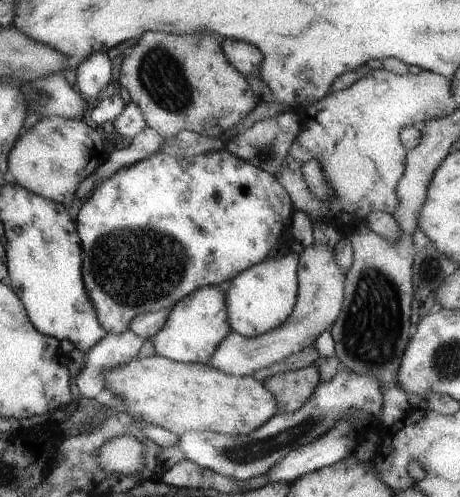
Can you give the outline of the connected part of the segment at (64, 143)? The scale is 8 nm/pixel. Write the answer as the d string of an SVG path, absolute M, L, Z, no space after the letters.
M51 116L44 117L34 127L23 133L10 155L9 170L15 178L15 182L20 183L28 190L56 202L71 205L77 200L76 194L78 194L80 184L86 178L90 178L108 158L104 138L96 128L88 126L81 117L71 119L63 116Z

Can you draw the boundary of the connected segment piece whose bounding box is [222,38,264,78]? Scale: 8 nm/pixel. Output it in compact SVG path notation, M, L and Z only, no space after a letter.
M226 38L222 42L222 48L224 48L226 58L242 74L247 74L247 76L248 74L256 74L260 78L259 68L261 67L261 62L264 61L264 58L262 58L264 55L260 54L260 50L256 46Z

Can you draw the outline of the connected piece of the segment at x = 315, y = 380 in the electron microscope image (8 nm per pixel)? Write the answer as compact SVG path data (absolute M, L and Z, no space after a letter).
M312 364L271 376L264 380L264 385L277 398L278 414L296 413L313 396L321 381L319 368Z

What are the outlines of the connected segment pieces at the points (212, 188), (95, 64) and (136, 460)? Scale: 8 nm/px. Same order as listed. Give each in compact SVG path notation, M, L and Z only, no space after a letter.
M226 149L191 157L175 157L156 151L149 157L119 170L114 176L101 182L88 196L77 220L79 233L85 246L84 267L87 289L97 306L102 324L110 333L120 334L129 329L130 321L137 315L152 313L160 309L171 309L193 290L201 289L206 285L218 286L226 280L231 281L245 269L268 258L273 246L277 244L282 235L290 230L294 211L293 199L276 176L262 170L261 167L254 166L253 163L246 162L245 159L239 159Z
M93 53L78 67L77 85L92 105L104 88L112 84L114 62L108 53Z
M117 436L99 448L99 463L111 475L135 475L145 467L145 448L133 436Z

